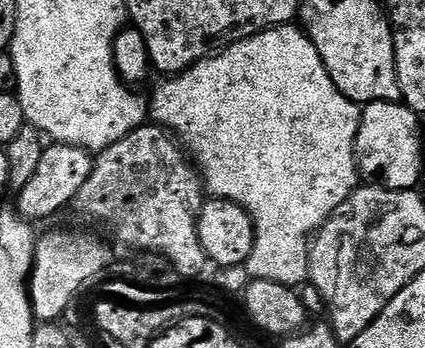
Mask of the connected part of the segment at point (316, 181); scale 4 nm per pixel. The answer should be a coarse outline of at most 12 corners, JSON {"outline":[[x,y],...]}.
{"outline":[[274,26],[148,99],[250,279],[300,287],[359,186],[362,107]]}

